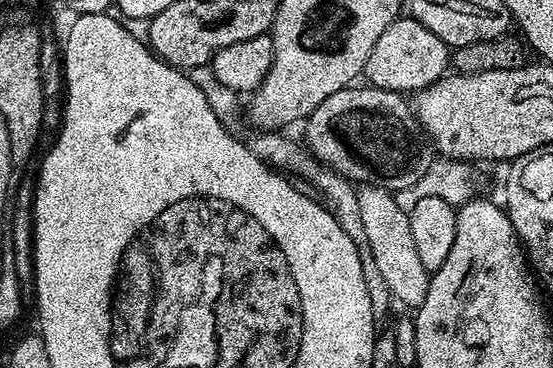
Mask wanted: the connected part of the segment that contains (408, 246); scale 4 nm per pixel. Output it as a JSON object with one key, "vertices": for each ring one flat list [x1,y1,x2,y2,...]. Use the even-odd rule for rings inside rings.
{"vertices":[[362,186,357,189,357,193,360,218,364,222,372,254,376,257,380,274,384,274,388,290,397,303,407,304,410,310,417,310,424,302,424,294,428,294,431,273,426,272,420,263,420,253,416,250,416,242,412,238,410,213,402,210,397,205,395,193,385,188]]}

